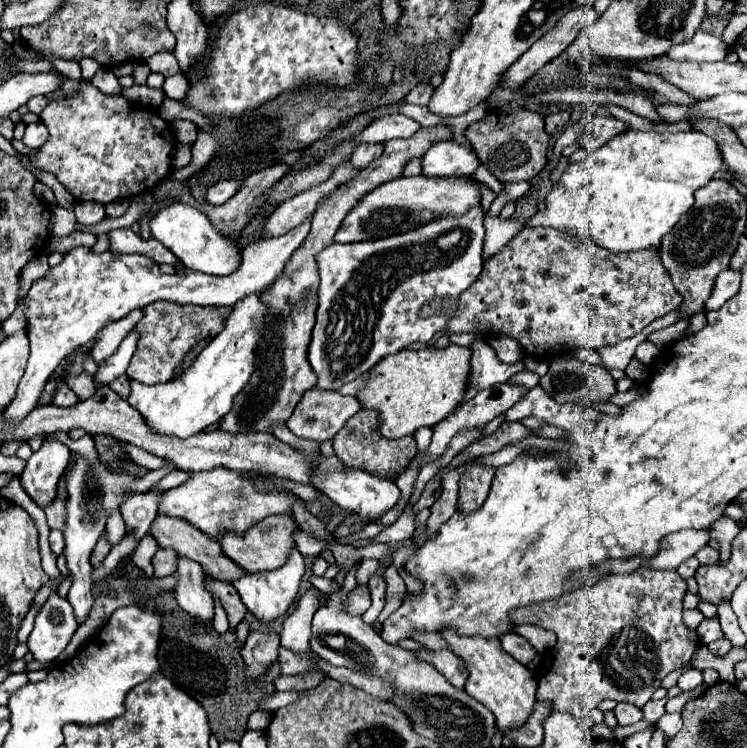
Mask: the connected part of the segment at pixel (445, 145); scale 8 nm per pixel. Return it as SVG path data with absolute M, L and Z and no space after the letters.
M439 141L433 143L431 149L423 155L423 173L433 177L447 177L447 175L473 175L479 161L477 155L457 145L455 141Z

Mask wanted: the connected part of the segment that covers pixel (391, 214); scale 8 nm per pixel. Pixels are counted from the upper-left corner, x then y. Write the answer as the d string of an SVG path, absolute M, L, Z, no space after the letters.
M425 175L417 177L397 177L373 189L359 201L353 211L347 213L339 231L335 233L337 243L355 243L355 241L369 241L369 239L383 239L391 235L399 235L439 217L459 217L467 213L471 207L481 203L481 187L463 177L449 177L449 179L433 179Z

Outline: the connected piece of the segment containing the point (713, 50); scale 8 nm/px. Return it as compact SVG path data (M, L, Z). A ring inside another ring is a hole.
M697 29L697 33L689 41L671 47L667 51L667 57L675 59L675 61L715 63L715 61L723 61L729 53L731 53L731 45L727 45L725 41L721 41L715 35L709 35L709 33L703 33L701 29Z

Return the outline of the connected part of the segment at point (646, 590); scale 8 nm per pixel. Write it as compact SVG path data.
M639 569L629 575L609 575L597 585L513 609L509 615L513 625L537 625L551 629L557 635L557 645L543 657L545 669L539 677L537 699L551 701L551 709L571 713L577 719L589 717L591 709L595 709L603 699L627 701L643 707L665 675L689 665L691 655L699 645L697 633L685 627L681 619L681 601L685 591L687 583L677 571Z

